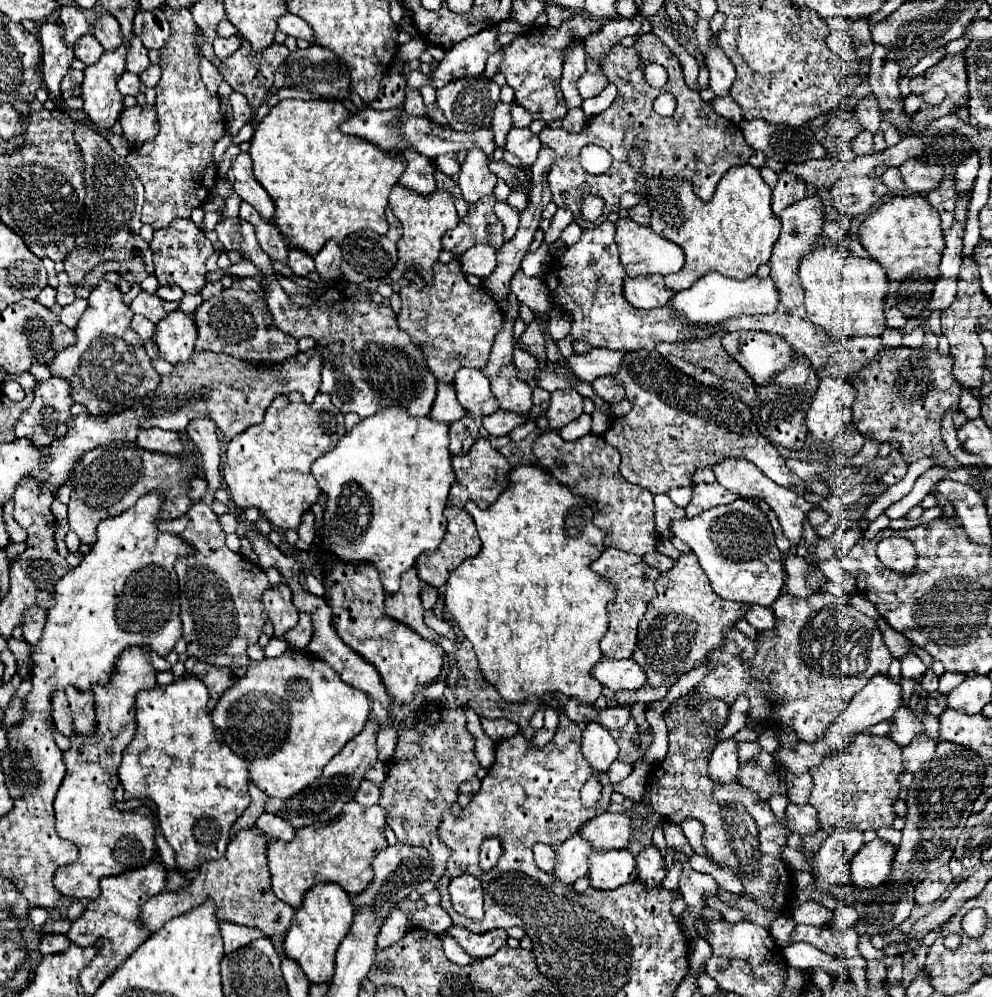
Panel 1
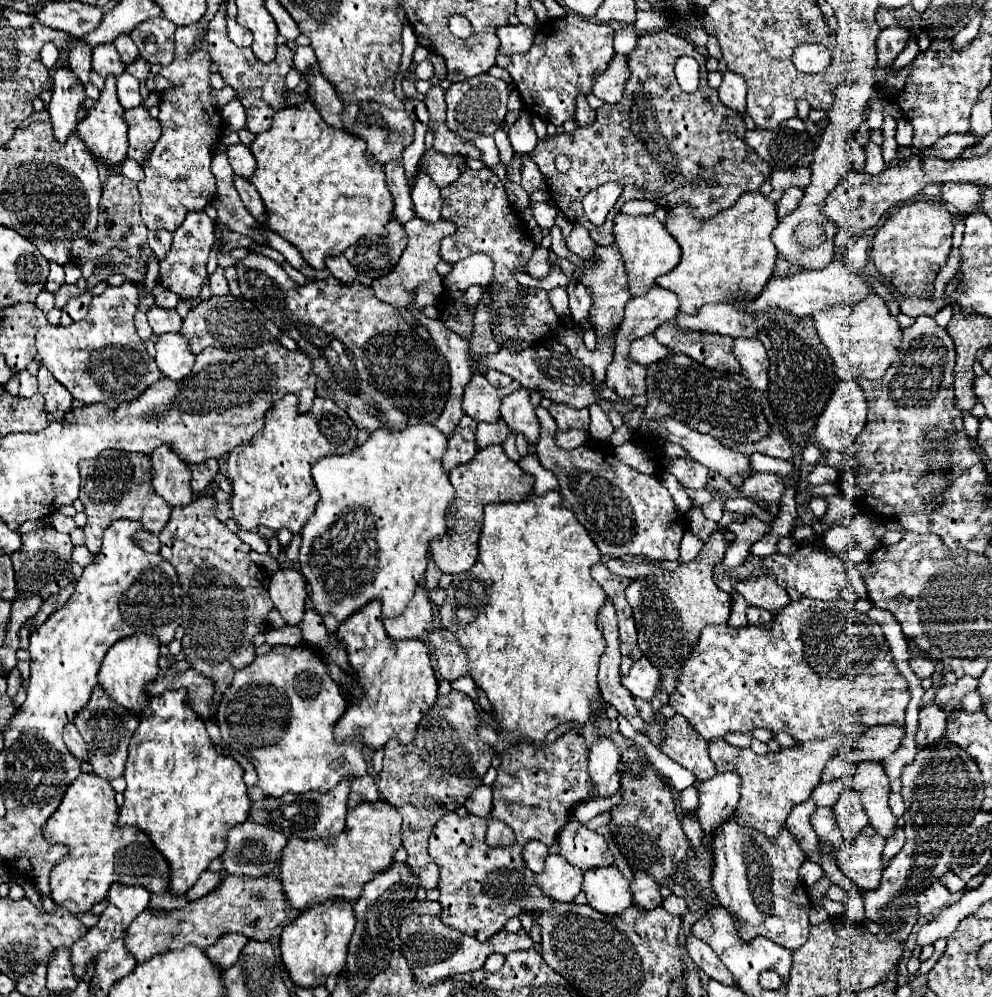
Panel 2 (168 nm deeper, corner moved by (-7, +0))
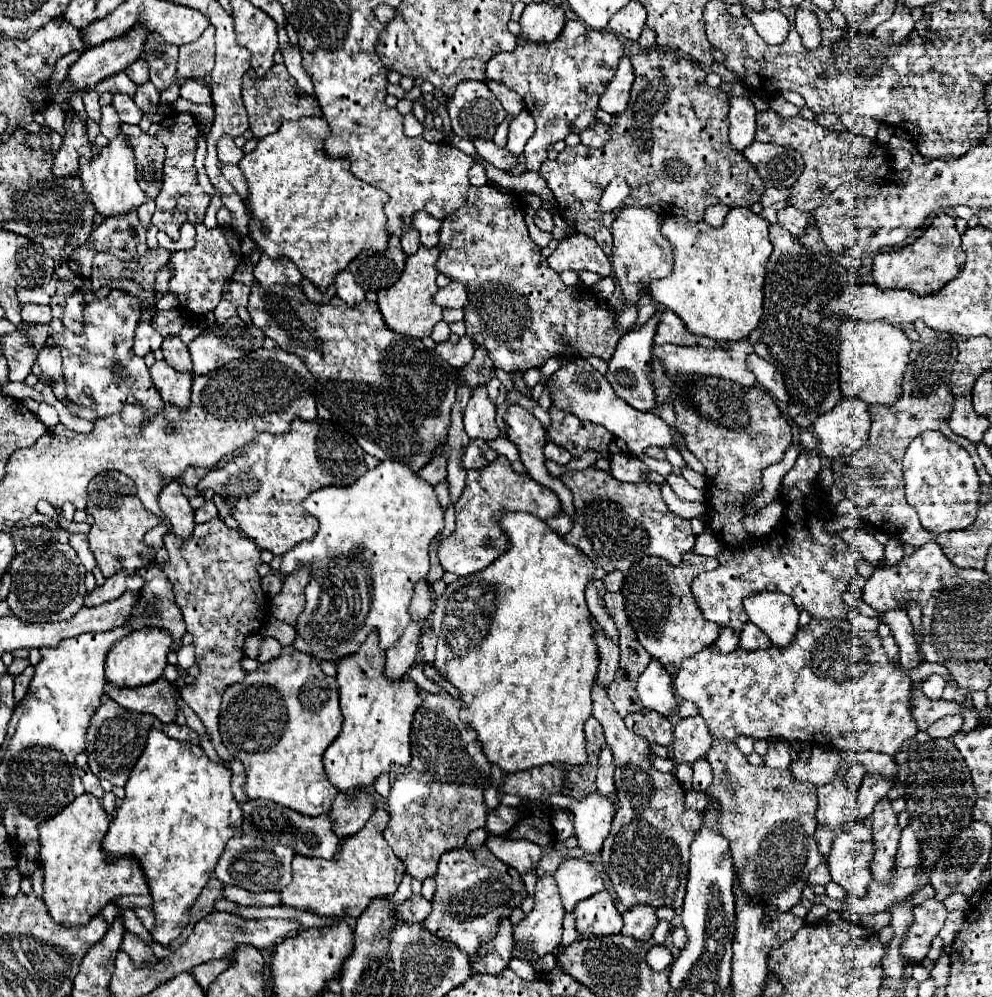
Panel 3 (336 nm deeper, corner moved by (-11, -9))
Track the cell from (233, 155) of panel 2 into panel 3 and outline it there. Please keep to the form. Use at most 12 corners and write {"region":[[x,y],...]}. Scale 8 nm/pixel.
{"region":[[232,137],[218,143],[218,159],[238,165],[244,151],[238,149]]}

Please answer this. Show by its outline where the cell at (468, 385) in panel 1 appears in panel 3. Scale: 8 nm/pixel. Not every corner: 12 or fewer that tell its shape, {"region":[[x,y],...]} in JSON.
{"region":[[484,385],[464,411],[470,439],[496,439],[496,405]]}

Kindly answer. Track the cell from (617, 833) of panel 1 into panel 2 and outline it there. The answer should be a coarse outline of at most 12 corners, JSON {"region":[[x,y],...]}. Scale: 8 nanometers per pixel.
{"region":[[566,822],[556,840],[582,872],[612,864],[606,838]]}

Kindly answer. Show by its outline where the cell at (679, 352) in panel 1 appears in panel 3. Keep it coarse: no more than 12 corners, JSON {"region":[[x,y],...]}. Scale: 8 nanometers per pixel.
{"region":[[672,311],[660,319],[656,345],[724,347],[720,341],[694,335]]}

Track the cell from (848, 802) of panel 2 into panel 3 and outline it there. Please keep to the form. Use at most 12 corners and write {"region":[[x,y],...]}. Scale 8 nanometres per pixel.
{"region":[[866,773],[856,797],[856,821],[864,821],[894,781]]}

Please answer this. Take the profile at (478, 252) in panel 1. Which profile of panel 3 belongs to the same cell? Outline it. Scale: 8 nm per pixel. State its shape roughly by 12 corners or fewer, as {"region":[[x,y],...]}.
{"region":[[456,281],[438,289],[434,303],[464,307],[468,289]]}

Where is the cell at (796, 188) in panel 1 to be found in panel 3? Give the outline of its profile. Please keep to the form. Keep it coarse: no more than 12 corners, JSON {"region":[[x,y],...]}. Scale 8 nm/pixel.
{"region":[[786,205],[778,223],[800,237],[814,223],[808,211]]}

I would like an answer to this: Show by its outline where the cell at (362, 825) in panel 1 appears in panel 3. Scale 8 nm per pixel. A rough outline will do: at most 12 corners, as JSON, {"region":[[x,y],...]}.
{"region":[[376,809],[330,861],[296,855],[282,903],[356,919],[404,863]]}

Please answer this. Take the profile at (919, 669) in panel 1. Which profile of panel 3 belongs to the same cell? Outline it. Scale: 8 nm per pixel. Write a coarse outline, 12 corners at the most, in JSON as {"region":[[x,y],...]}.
{"region":[[946,719],[936,721],[926,729],[930,737],[950,737],[962,723]]}

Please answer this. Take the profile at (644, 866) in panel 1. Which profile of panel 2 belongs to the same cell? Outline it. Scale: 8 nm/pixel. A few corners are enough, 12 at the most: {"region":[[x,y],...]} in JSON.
{"region":[[638,872],[632,884],[632,902],[642,910],[662,904],[658,884]]}

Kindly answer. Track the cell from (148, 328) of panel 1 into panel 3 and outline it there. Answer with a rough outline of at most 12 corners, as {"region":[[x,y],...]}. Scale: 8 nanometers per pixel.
{"region":[[140,323],[134,337],[134,353],[144,357],[160,349],[162,335]]}

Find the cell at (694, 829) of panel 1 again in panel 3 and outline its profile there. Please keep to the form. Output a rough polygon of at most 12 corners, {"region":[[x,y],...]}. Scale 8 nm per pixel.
{"region":[[700,759],[694,767],[692,791],[706,791],[712,783],[710,763]]}

